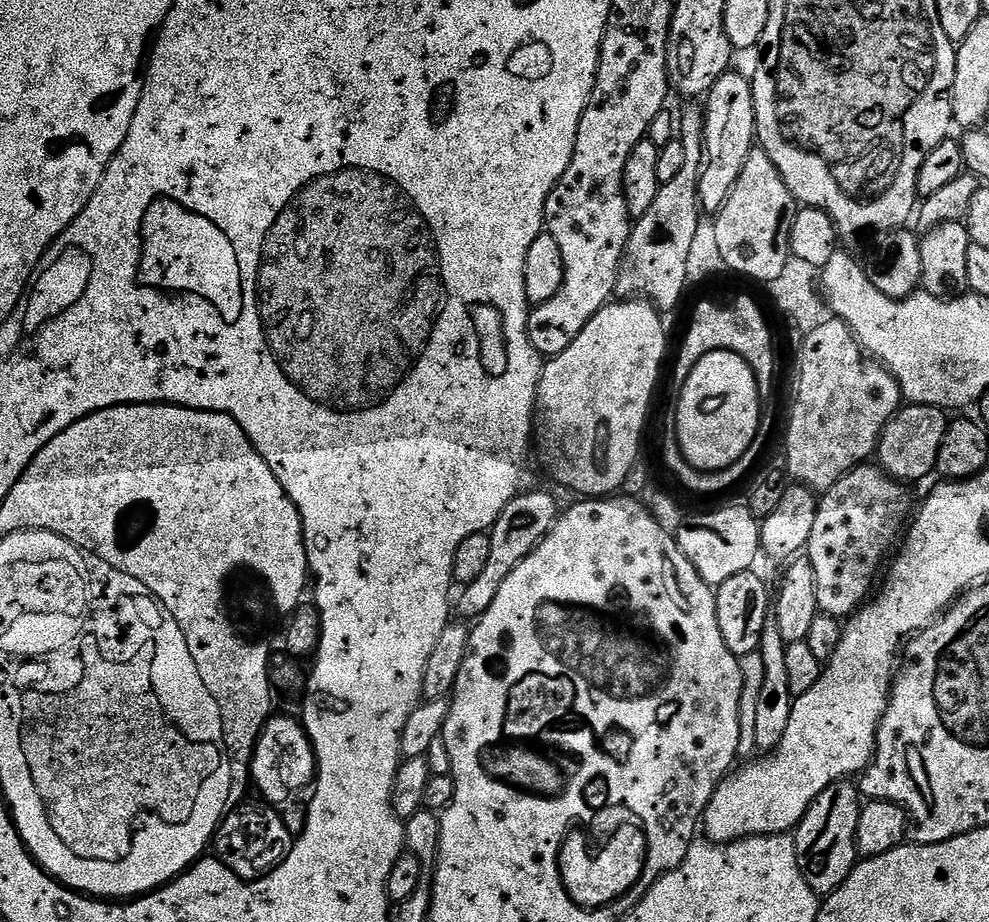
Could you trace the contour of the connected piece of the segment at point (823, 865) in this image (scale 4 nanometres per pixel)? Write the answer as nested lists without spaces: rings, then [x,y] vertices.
[[[841,778],[818,794],[795,829],[798,866],[817,897],[823,898],[835,892],[858,863],[856,831],[861,807],[862,793],[859,787],[851,779]]]

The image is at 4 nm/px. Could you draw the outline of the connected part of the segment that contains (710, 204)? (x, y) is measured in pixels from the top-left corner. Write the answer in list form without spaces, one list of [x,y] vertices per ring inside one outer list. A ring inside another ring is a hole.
[[[729,70],[723,72],[706,93],[704,109],[704,167],[700,170],[700,207],[705,213],[719,212],[732,192],[742,166],[757,143],[756,111],[752,81],[746,75]]]

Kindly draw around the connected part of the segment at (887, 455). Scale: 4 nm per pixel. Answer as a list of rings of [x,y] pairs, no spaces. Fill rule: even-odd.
[[[908,404],[901,407],[899,412],[892,415],[880,435],[879,467],[901,482],[924,480],[928,475],[933,475],[936,472],[936,455],[942,446],[942,438],[946,438],[949,423],[949,413],[943,408],[921,404]]]

